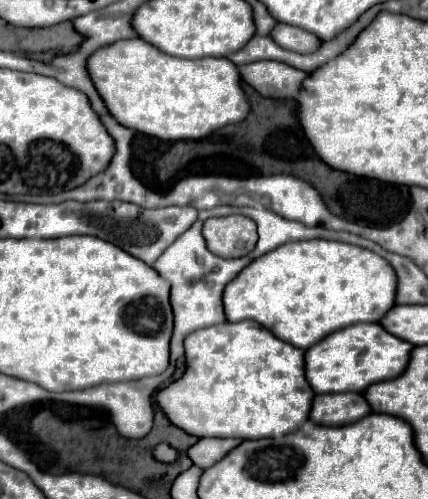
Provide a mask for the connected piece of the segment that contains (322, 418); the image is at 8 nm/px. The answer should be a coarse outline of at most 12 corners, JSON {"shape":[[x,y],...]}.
{"shape":[[318,394],[310,420],[344,426],[372,414],[362,394]]}

